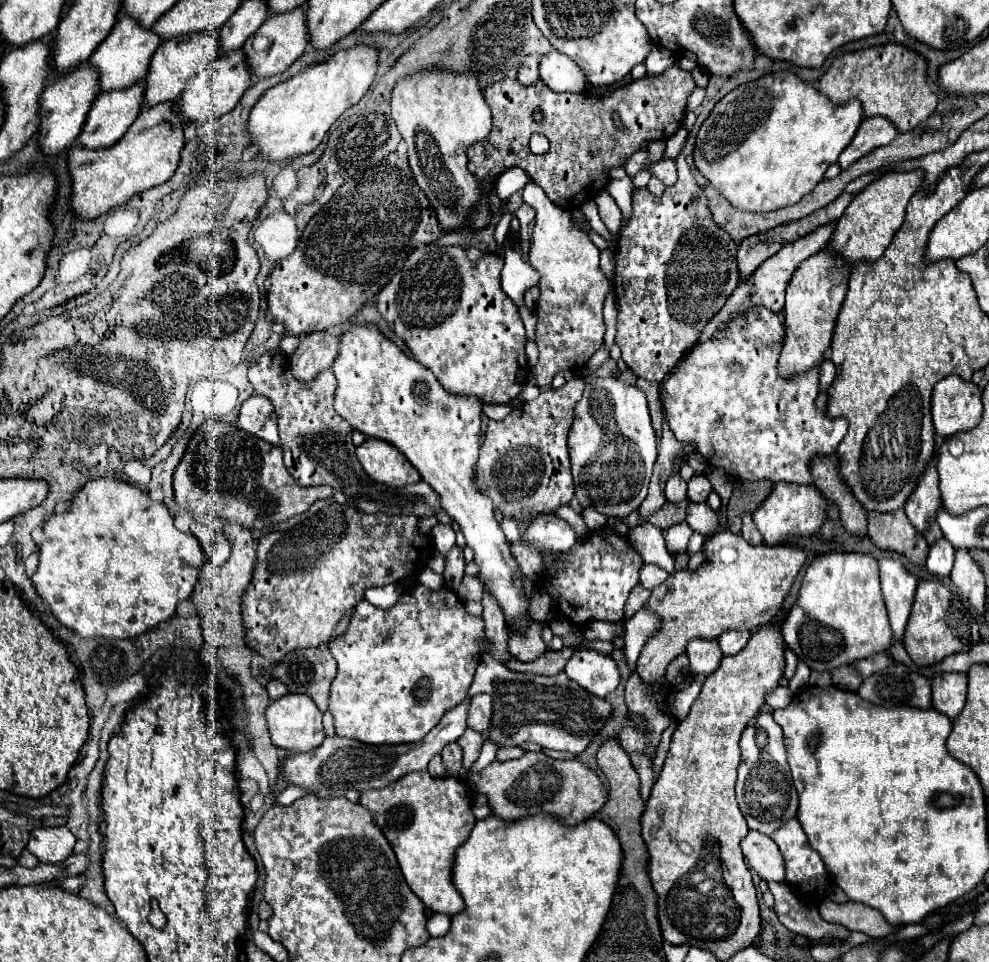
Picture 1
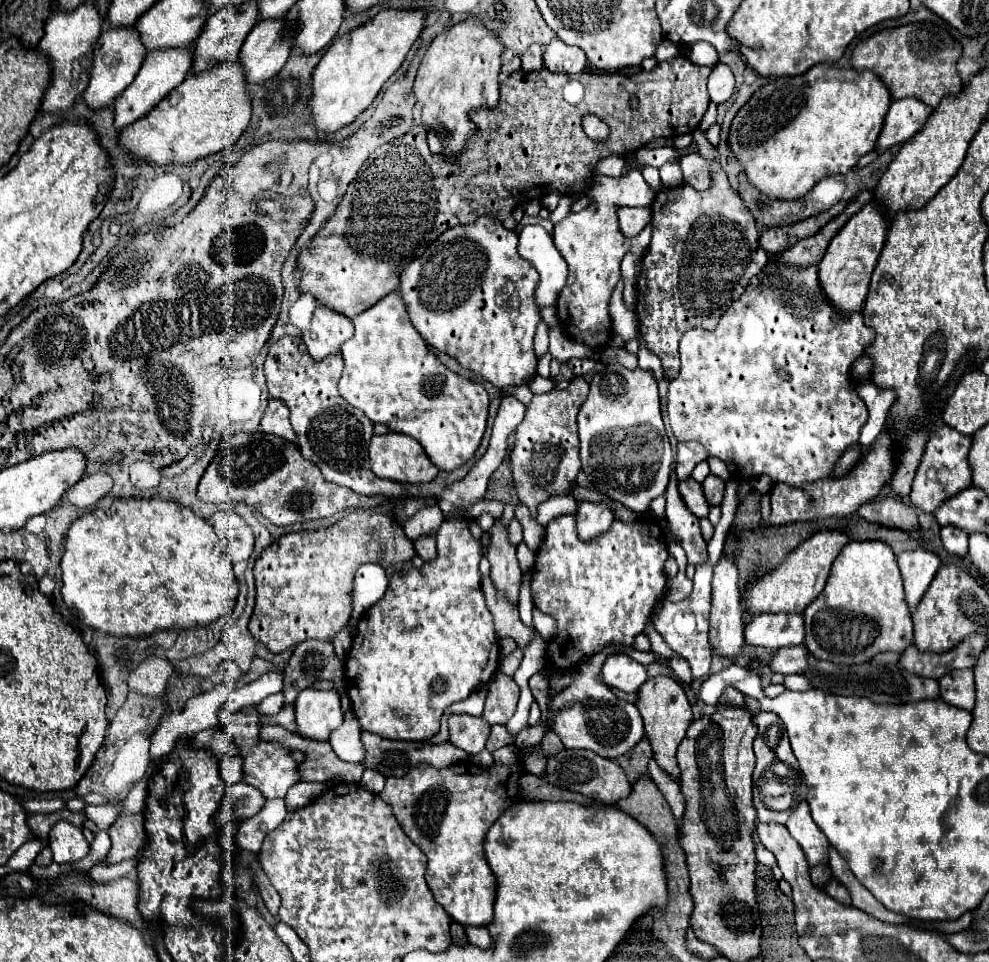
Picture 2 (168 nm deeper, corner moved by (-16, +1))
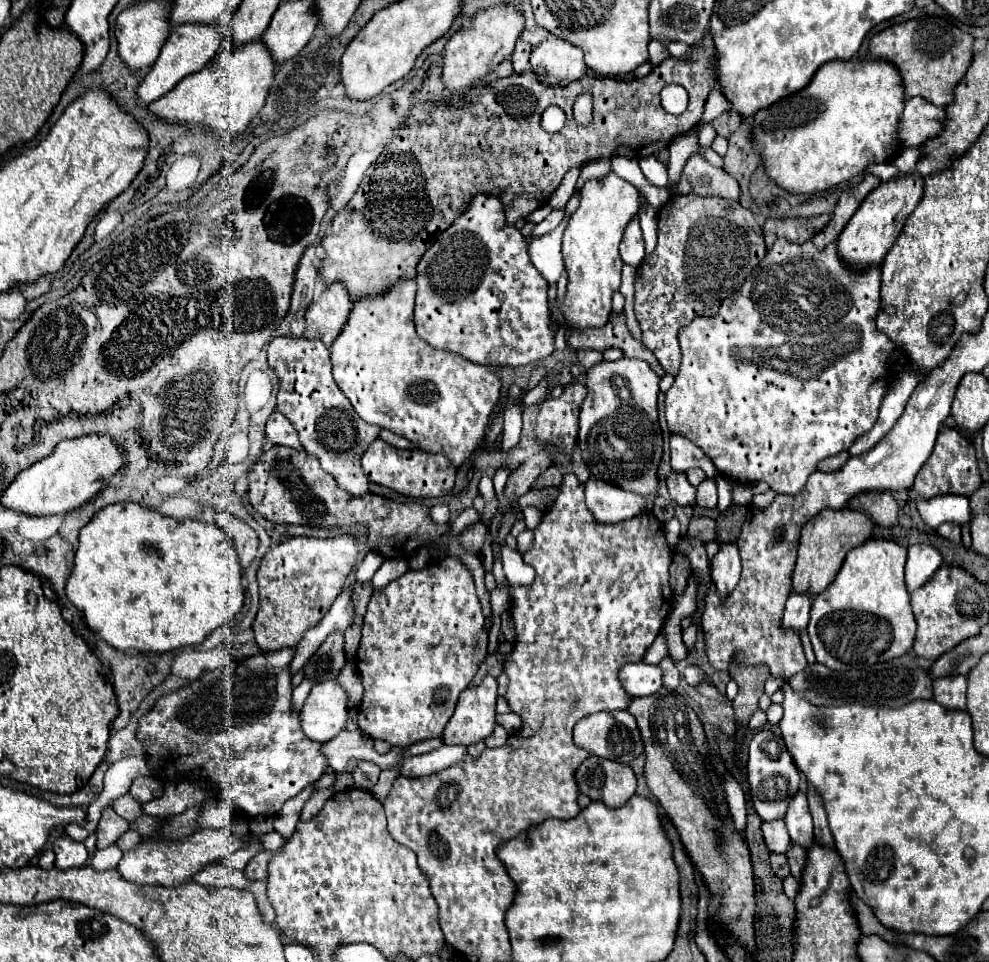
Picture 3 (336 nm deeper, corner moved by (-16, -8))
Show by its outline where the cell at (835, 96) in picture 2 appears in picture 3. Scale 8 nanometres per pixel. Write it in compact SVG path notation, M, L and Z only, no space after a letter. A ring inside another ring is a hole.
M868 58L868 60L832 60L832 62L826 62L812 78L812 82L802 88L800 92L796 92L794 96L788 96L784 98L780 104L776 106L770 106L766 110L760 110L754 120L752 120L752 140L756 144L766 144L766 148L762 148L762 154L766 158L764 166L766 166L766 172L768 176L778 184L782 186L784 190L788 192L794 192L794 194L812 194L812 192L822 192L822 190L830 190L842 182L848 182L852 176L856 174L862 174L864 168L868 168L870 164L882 164L886 162L888 158L894 158L900 150L902 150L902 144L900 144L900 138L898 138L898 124L900 124L900 116L902 116L902 110L904 110L904 100L906 100L906 94L904 94L904 86L902 86L902 76L898 72L898 68L888 62L888 60L878 60L878 58Z

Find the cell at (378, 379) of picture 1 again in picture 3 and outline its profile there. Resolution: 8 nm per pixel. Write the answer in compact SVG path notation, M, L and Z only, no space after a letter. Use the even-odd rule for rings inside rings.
M404 278L376 298L362 298L354 302L344 330L330 346L332 374L338 388L352 402L362 420L404 436L410 442L418 442L422 450L428 450L432 454L442 452L456 466L462 466L462 462L470 458L480 444L488 416L500 398L500 368L472 364L466 358L460 358L460 354L428 346L428 342L424 342L414 328L414 296L416 280Z

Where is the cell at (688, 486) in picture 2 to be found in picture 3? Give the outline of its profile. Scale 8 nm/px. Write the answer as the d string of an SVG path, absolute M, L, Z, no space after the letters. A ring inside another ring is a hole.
M670 472L666 476L666 486L670 492L670 498L680 506L694 506L696 500L696 488L686 480L686 474Z

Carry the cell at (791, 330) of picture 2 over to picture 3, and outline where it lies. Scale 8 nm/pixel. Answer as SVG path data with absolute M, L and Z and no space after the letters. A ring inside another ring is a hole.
M778 238L774 246L766 252L764 262L760 262L760 266L756 266L756 270L752 270L752 274L746 278L744 286L736 294L724 298L716 316L698 314L692 320L692 324L680 328L678 340L682 350L682 364L672 388L666 392L666 414L668 414L670 432L682 434L692 444L700 446L704 454L714 462L718 472L734 478L740 484L766 482L778 494L798 494L806 484L808 476L816 472L820 460L848 450L852 442L864 432L868 432L878 420L878 408L890 388L886 378L888 356L896 350L896 344L886 334L876 330L874 322L878 310L880 310L880 266L874 266L872 270L864 270L864 274L852 274L852 270L848 270L848 266L840 262L840 256L836 254L836 242L832 242L832 246L826 246L824 250L816 250L812 246L812 240L804 244L792 244L786 238Z

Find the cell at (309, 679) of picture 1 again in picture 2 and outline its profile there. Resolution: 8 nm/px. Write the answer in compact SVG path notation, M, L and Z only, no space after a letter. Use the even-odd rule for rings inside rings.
M310 639L296 645L284 669L284 707L292 705L296 695L316 681L334 681L342 689L344 669L330 641Z

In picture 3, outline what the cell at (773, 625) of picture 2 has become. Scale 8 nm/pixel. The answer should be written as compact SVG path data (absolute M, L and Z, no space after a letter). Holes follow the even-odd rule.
M792 592L788 602L786 602L786 610L784 610L784 618L782 618L782 626L790 628L790 630L804 630L808 626L808 612L810 612L810 604L812 598L810 594L802 594L802 592Z

